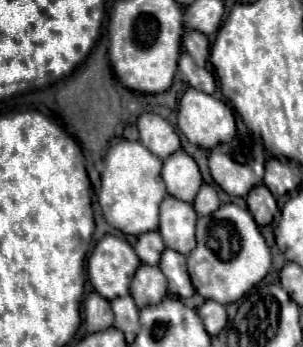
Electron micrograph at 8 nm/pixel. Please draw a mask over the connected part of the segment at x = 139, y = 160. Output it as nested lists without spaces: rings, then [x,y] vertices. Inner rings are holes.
[[[119,140],[105,156],[105,170],[101,174],[99,204],[105,220],[123,234],[139,236],[147,230],[159,228],[159,202],[167,196],[161,180],[163,162],[155,158],[141,142]]]

